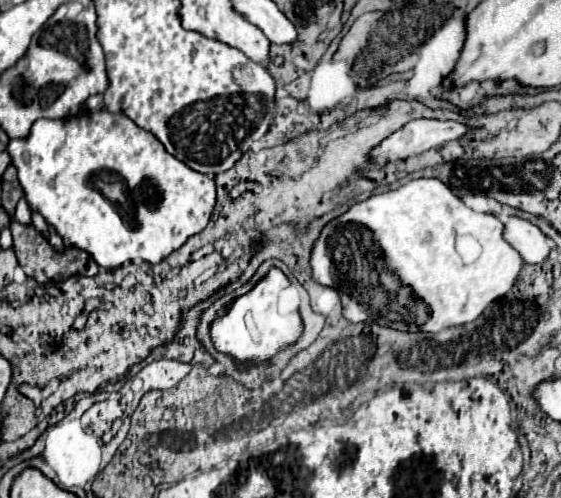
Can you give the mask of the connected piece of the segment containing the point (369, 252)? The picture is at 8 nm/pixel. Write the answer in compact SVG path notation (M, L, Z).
M414 179L414 181L408 181L406 185L402 185L402 187L394 189L394 191L372 195L368 201L362 201L362 203L354 205L342 217L330 221L324 227L320 239L314 245L314 251L312 251L312 257L310 257L310 265L312 265L314 279L318 283L322 283L326 287L334 287L334 289L340 291L342 309L344 309L342 313L344 313L344 317L348 321L352 321L352 323L360 323L360 321L378 323L378 325L384 325L384 327L390 327L390 329L398 329L398 331L438 333L438 331L444 331L444 329L450 329L450 327L460 327L460 325L476 321L492 301L504 297L514 287L514 283L518 281L520 271L524 267L524 259L504 239L504 223L498 217L488 215L488 213L472 211L440 179Z

